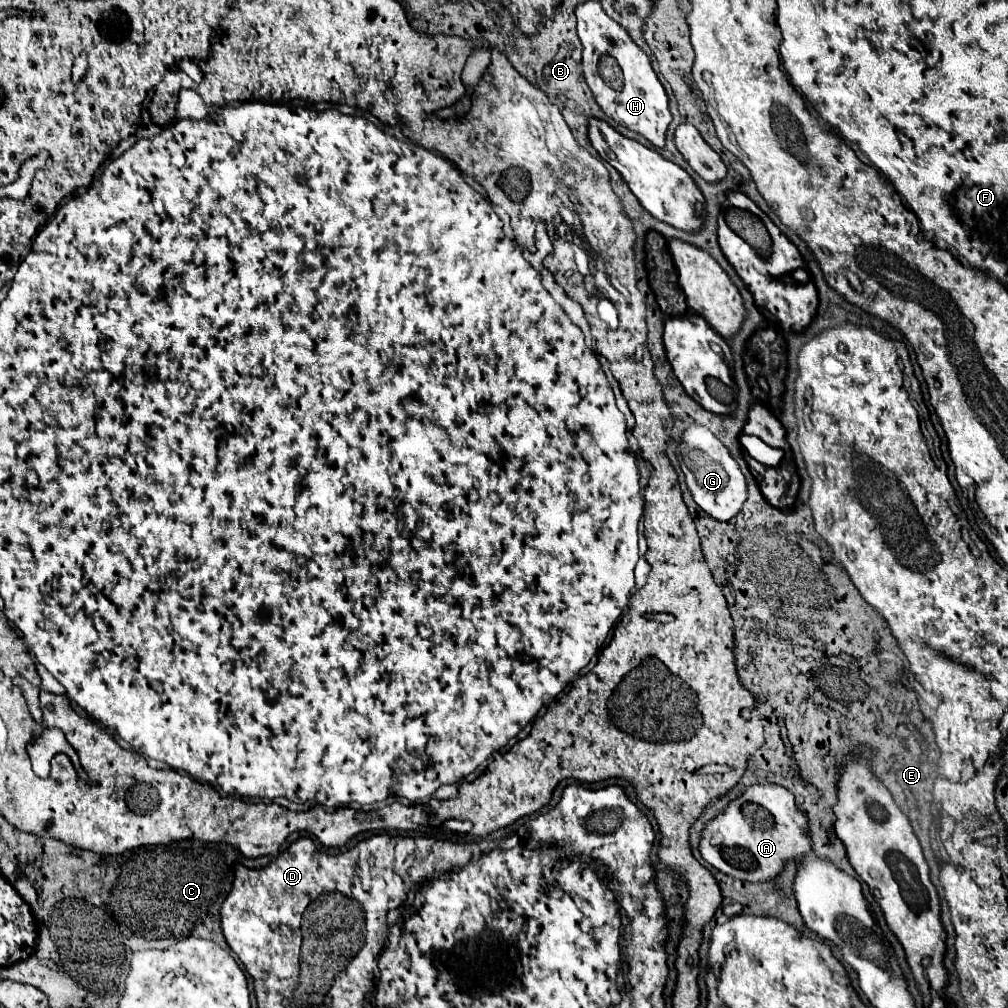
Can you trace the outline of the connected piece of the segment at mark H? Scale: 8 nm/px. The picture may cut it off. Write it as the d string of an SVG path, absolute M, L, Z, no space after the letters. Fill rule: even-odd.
M597 1L581 3L575 9L575 13L577 13L577 35L583 43L583 75L585 75L589 89L593 91L597 105L617 125L623 125L623 127L643 135L651 145L655 145L657 149L663 149L665 133L667 133L667 127L673 117L669 111L669 97L665 93L665 87L657 79L649 57L643 53L641 47L635 45L635 41L629 37L629 33L625 33L625 29L621 29L621 25L617 25L617 21L613 21L601 9L601 5ZM605 55L613 57L623 71L625 85L621 91L613 91L601 79L601 75L597 71L597 65L599 65L601 57L605 57Z

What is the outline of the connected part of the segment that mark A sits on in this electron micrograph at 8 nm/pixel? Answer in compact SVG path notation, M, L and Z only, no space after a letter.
M753 785L739 799L731 801L725 813L717 815L711 823L707 823L707 827L703 829L699 851L703 859L709 865L713 865L717 871L739 881L763 883L763 881L773 881L775 877L779 877L779 873L789 861L801 861L811 851L811 841L807 831L809 831L809 819L797 807L795 795L789 789L779 785Z

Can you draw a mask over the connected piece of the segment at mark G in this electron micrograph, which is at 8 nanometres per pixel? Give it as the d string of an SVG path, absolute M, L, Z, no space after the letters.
M691 425L685 433L683 433L683 443L679 445L677 457L681 463L681 471L685 473L685 481L687 487L693 495L693 501L713 519L717 521L729 521L733 519L745 499L747 499L747 483L745 477L737 465L737 461L731 457L731 453L727 451L727 447L705 427L701 425Z

